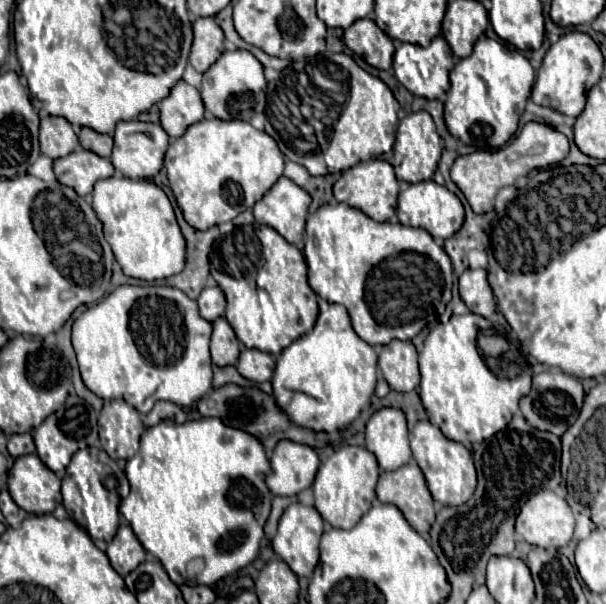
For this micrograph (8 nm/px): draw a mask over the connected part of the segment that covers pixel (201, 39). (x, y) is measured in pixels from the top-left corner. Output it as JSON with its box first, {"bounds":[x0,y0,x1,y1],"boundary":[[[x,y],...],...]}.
{"bounds":[189,18,223,72],"boundary":[[[197,18],[193,22],[193,46],[189,62],[197,72],[207,72],[209,66],[223,54],[223,30],[215,18]]]}

